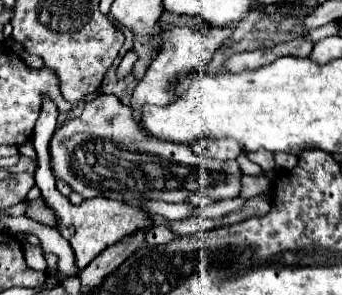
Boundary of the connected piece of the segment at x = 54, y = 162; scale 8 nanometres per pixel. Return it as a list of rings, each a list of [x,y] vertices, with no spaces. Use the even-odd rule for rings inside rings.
[[[107,93],[89,97],[83,113],[55,131],[49,153],[53,175],[85,199],[107,197],[133,203],[135,197],[181,203],[193,193],[205,193],[207,197],[221,201],[239,195],[239,181],[243,175],[237,161],[199,157],[187,143],[171,143],[151,137],[133,117],[133,109]]]

